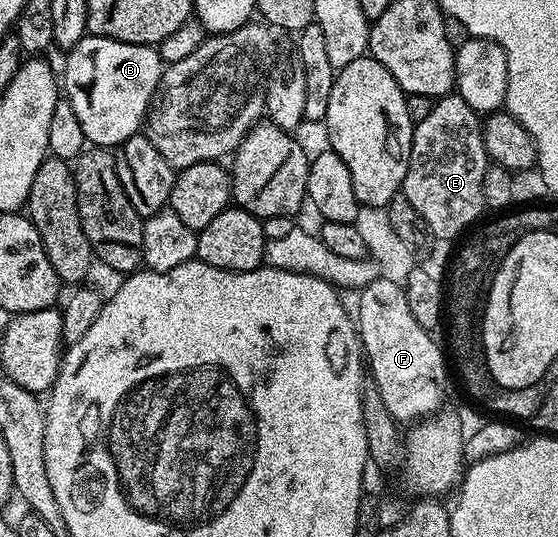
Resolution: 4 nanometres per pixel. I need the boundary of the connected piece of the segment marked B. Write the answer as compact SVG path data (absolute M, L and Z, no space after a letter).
M81 38L65 55L66 82L64 78L64 98L72 104L76 117L80 119L80 128L84 128L87 143L98 148L117 148L124 140L143 129L146 115L158 93L158 84L162 81L164 63L153 46L128 44L111 38Z

